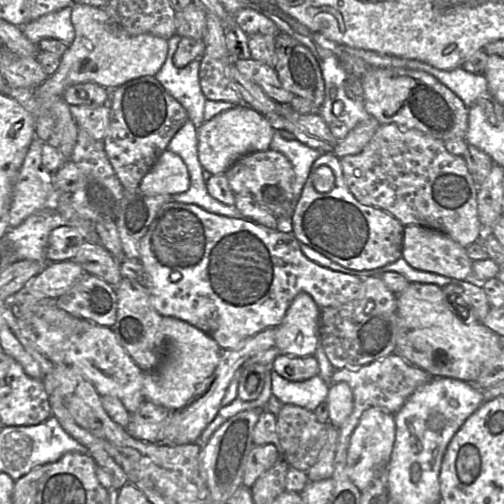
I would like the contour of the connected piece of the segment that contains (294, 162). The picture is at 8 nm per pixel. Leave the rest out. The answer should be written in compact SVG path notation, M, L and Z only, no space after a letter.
M279 130L274 132L269 149L282 153L287 157L293 167L295 174L293 194L296 204L310 173L310 167L320 156L320 152L303 145L295 138L290 140L283 138Z

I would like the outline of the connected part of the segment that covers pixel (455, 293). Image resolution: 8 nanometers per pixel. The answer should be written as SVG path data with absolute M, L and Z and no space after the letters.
M453 280L440 287L450 302L453 311L463 315L463 323L482 323L491 306L480 283Z

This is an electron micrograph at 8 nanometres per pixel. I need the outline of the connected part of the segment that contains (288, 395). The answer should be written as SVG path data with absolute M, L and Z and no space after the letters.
M273 370L270 375L272 394L283 404L292 404L314 411L319 404L327 399L330 384L319 376L293 382L281 377Z

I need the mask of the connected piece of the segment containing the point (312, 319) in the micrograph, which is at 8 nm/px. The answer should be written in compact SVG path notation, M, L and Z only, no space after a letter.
M299 293L290 303L282 322L275 328L275 347L280 354L314 356L319 344L320 316L320 308L313 298L308 293Z

